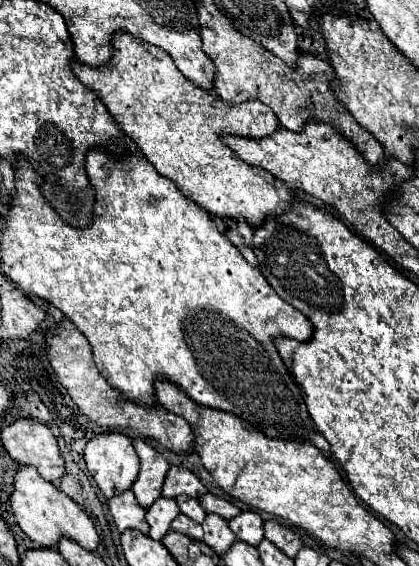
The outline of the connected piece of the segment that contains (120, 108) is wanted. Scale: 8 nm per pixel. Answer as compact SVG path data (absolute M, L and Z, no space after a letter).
M117 33L113 47L113 61L105 67L93 69L75 63L77 77L103 99L113 119L131 135L159 175L171 179L185 197L195 201L211 217L245 219L251 229L261 227L267 215L277 217L281 207L293 205L295 195L283 181L259 167L247 165L223 143L225 135L253 139L273 135L281 125L267 105L261 101L245 101L243 105L221 101L215 93L207 93L183 77L163 49L129 33Z

